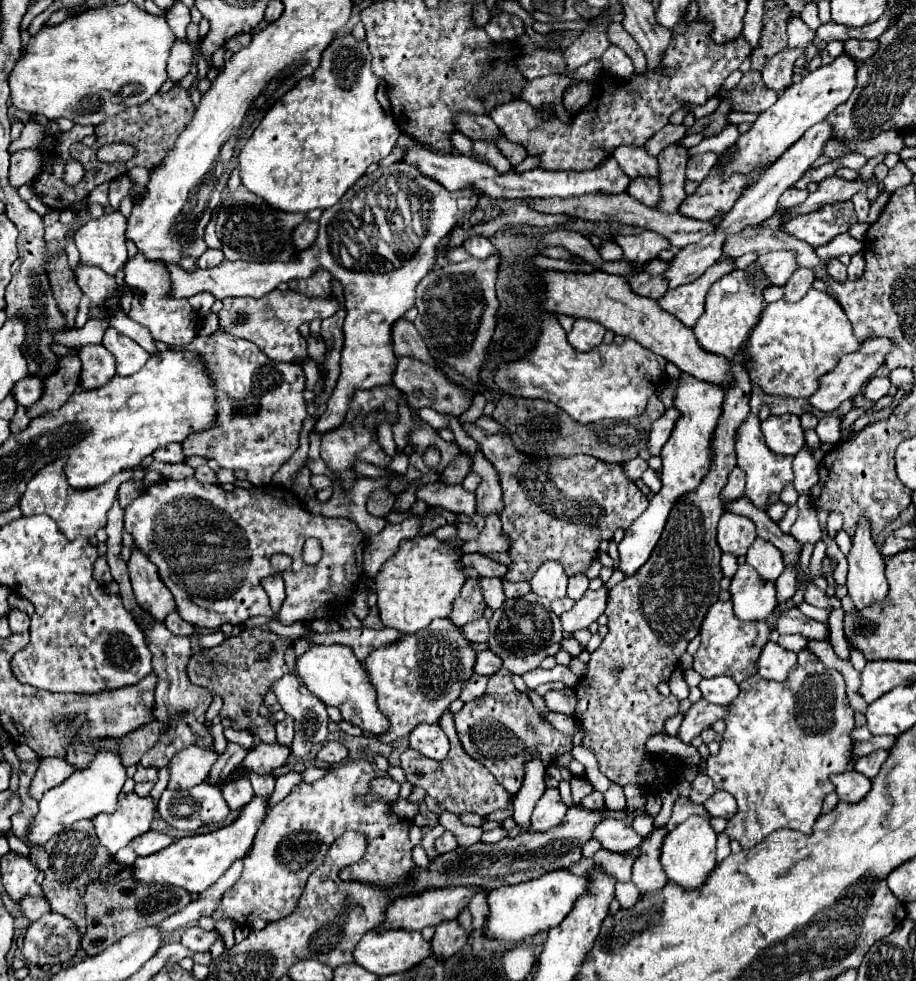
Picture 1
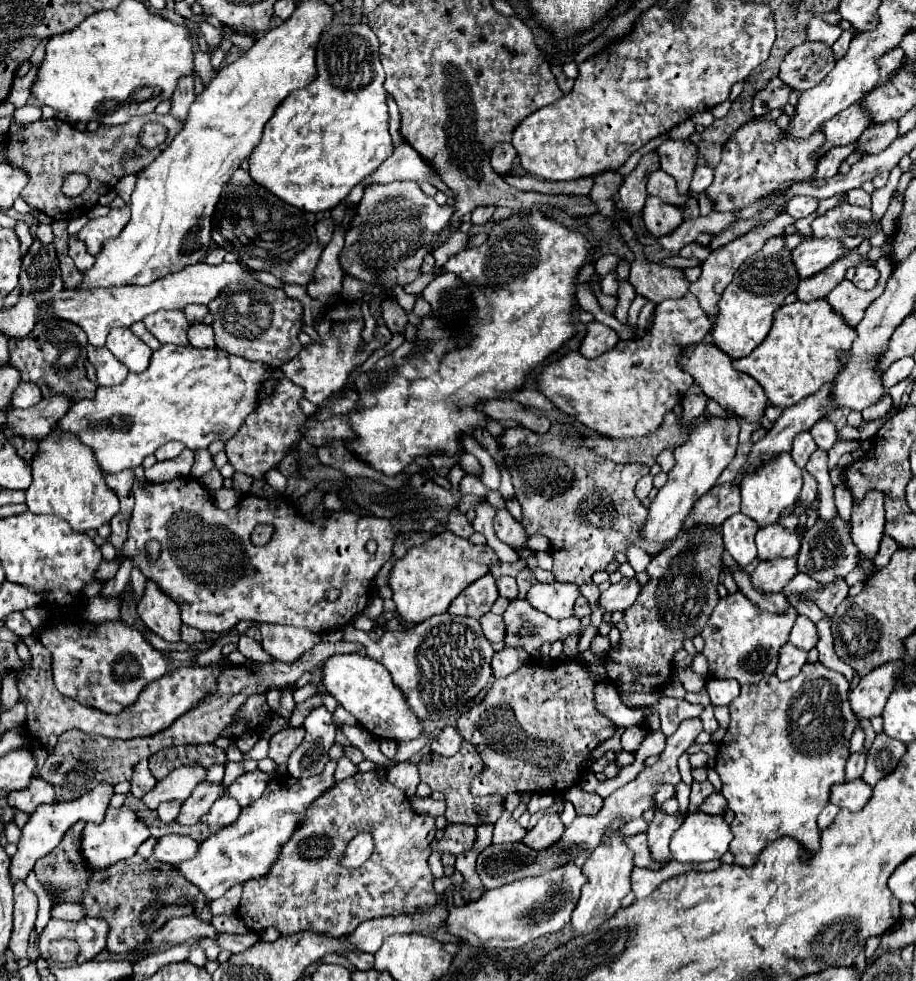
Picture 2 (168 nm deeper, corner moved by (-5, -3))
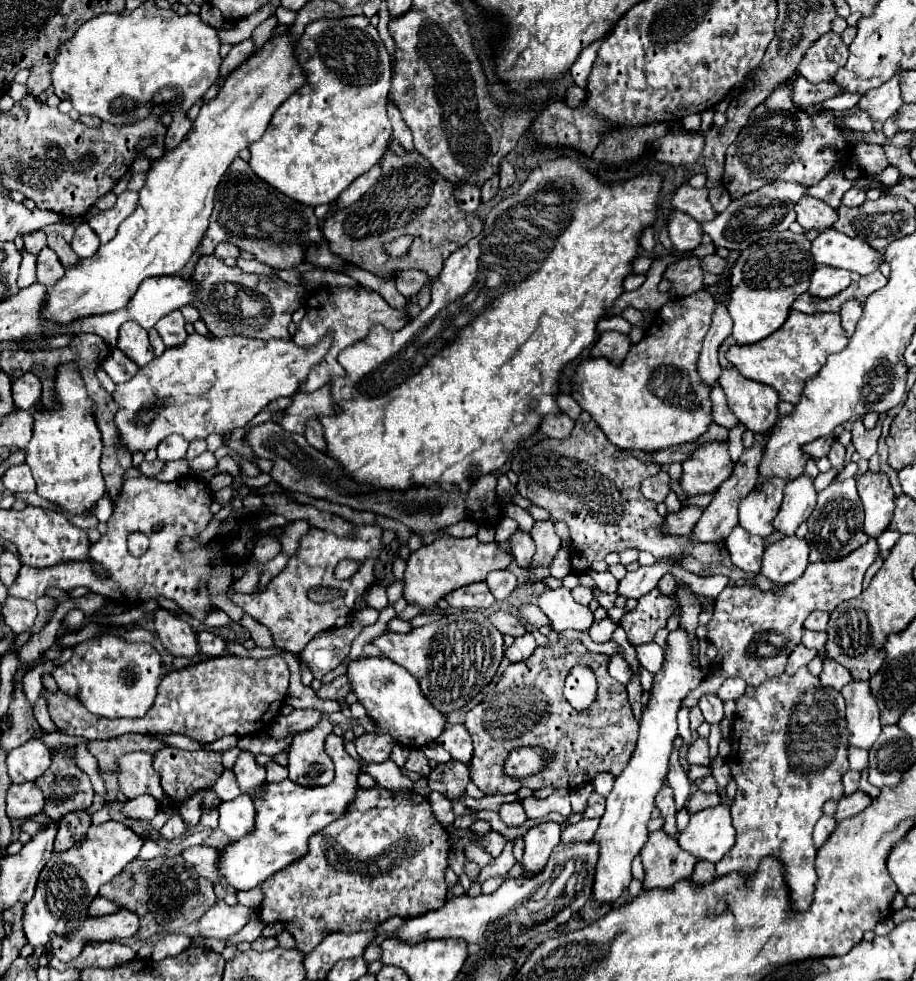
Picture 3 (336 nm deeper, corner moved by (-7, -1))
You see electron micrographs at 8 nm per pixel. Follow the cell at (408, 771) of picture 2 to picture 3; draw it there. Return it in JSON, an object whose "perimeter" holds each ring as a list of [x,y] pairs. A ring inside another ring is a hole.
{"perimeter":[[[411,749],[409,759],[407,759],[407,765],[405,765],[405,771],[415,771],[421,777],[427,777],[431,773],[429,759],[425,757],[425,753],[421,749]]]}

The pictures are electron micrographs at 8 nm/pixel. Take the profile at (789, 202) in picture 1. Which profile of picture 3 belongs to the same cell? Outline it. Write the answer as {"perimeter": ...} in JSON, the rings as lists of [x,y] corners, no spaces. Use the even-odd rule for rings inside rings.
{"perimeter":[[[803,197],[797,205],[797,223],[809,231],[809,229],[831,229],[837,221],[837,211],[833,207],[829,207],[825,201],[815,199],[815,197]]]}

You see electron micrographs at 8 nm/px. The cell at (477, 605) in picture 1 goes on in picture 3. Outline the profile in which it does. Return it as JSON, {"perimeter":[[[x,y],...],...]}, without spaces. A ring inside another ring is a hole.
{"perimeter":[[[481,581],[463,589],[455,589],[455,593],[447,593],[445,601],[455,609],[489,609],[495,603],[495,597],[487,589],[487,583]]]}

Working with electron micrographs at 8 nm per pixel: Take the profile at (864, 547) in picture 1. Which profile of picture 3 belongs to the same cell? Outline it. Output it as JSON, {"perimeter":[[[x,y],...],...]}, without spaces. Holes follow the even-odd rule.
{"perimeter":[[[867,471],[857,479],[857,489],[865,507],[865,533],[879,537],[893,517],[893,489],[889,477],[881,471]]]}

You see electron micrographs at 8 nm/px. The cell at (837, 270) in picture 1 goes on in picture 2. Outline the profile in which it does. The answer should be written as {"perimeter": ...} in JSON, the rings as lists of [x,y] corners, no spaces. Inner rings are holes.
{"perimeter":[[[880,257],[875,263],[875,267],[880,274],[875,289],[871,289],[871,291],[861,291],[861,289],[857,289],[849,279],[843,279],[843,281],[827,295],[827,301],[835,307],[835,311],[839,311],[839,313],[845,317],[845,321],[847,321],[851,327],[855,327],[855,325],[861,321],[861,317],[863,317],[865,309],[869,307],[869,303],[875,301],[875,299],[883,293],[885,283],[887,283],[891,275],[891,262],[888,259]]]}

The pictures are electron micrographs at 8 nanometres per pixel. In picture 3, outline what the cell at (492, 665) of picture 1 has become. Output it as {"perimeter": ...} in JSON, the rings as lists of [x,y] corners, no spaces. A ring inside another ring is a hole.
{"perimeter":[[[527,633],[527,635],[515,639],[515,643],[505,649],[505,657],[507,657],[511,663],[519,663],[519,661],[529,659],[529,657],[533,655],[535,647],[537,647],[537,643],[535,643],[533,635]]]}

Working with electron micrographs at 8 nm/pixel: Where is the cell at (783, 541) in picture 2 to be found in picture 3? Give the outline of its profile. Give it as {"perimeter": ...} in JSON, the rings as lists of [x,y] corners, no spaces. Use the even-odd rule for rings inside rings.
{"perimeter":[[[801,475],[785,485],[783,505],[775,517],[775,529],[785,535],[795,535],[797,527],[807,521],[815,509],[817,491],[809,475]]]}

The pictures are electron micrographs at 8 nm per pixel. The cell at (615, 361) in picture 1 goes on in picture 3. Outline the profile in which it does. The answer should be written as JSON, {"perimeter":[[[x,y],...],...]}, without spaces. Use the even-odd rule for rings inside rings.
{"perimeter":[[[701,289],[691,297],[675,299],[663,305],[653,321],[653,327],[645,337],[633,345],[623,361],[623,365],[609,365],[607,359],[589,359],[577,367],[573,379],[573,397],[579,405],[591,413],[605,437],[625,451],[661,451],[675,445],[697,441],[713,423],[711,419],[711,385],[703,383],[697,373],[697,361],[703,345],[703,337],[711,327],[711,315],[715,311],[715,301],[709,291]]]}

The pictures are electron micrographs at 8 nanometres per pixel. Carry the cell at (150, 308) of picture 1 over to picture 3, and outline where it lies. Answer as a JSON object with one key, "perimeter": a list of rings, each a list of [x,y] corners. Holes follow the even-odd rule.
{"perimeter":[[[181,311],[169,313],[167,317],[159,319],[155,329],[159,331],[159,335],[163,337],[167,347],[175,347],[175,345],[183,345],[187,339],[187,331],[185,331],[185,319],[181,315]]]}

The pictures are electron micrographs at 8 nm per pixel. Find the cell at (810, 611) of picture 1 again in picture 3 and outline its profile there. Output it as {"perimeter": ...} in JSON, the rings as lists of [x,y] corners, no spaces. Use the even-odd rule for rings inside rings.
{"perimeter":[[[827,659],[827,661],[823,663],[823,673],[819,675],[819,681],[821,681],[823,687],[831,687],[831,689],[835,689],[835,691],[841,691],[843,685],[849,683],[849,681],[853,681],[853,679],[851,679],[851,675],[847,673],[847,669],[843,669],[841,665],[837,665],[837,661]]]}

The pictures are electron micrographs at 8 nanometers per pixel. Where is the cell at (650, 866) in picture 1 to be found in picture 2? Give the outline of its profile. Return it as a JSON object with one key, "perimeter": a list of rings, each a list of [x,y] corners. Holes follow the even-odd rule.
{"perimeter":[[[655,807],[655,817],[649,823],[649,851],[651,851],[651,859],[659,865],[665,865],[671,861],[671,853],[669,853],[669,839],[671,835],[681,827],[683,823],[683,815],[675,813],[675,815],[665,815],[659,811],[659,807]]]}

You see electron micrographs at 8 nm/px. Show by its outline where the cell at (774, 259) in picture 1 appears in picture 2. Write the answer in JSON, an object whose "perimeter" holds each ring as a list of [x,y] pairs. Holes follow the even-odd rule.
{"perimeter":[[[811,239],[803,241],[793,249],[793,265],[801,279],[813,277],[823,271],[827,265],[845,255],[847,249],[841,247],[835,239]]]}

